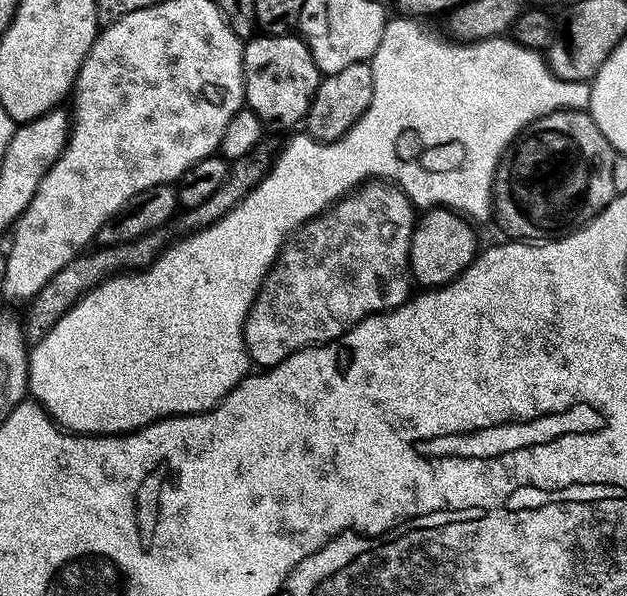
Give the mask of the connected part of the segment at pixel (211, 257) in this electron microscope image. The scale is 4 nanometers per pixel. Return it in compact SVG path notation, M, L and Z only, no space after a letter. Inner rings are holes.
M413 17L390 18L383 29L383 41L379 41L379 49L373 55L371 66L375 77L375 93L371 97L371 105L363 117L359 117L357 126L330 143L320 143L318 139L312 139L308 133L300 133L282 151L276 152L275 158L268 173L247 193L242 203L237 203L231 213L227 213L219 221L215 221L210 227L202 231L186 234L185 239L173 243L164 248L161 254L153 260L153 264L139 271L114 275L111 279L104 279L98 287L86 293L78 303L39 341L29 353L29 390L28 394L36 402L41 404L43 410L57 422L58 427L65 428L66 432L74 435L127 435L130 431L137 431L146 427L149 423L156 423L171 415L198 415L204 411L210 411L220 399L227 397L231 389L237 387L237 382L244 379L251 371L251 360L245 348L243 337L243 325L251 305L255 301L257 291L265 275L273 267L286 239L296 232L297 228L304 225L308 219L320 215L322 211L329 210L342 195L347 195L360 187L362 183L381 181L386 176L391 177L392 182L400 187L402 193L413 203L414 208L428 209L430 207L447 207L450 211L465 216L470 221L490 218L493 209L493 182L497 166L503 152L509 148L513 138L528 123L534 123L539 117L549 115L553 111L566 109L585 109L589 105L589 83L576 83L575 81L563 81L551 73L548 62L543 58L542 52L527 49L522 43L509 37L496 39L484 39L478 43L459 43L450 41L448 38L440 39L429 27L424 27L424 22ZM364 127L393 127L393 140L389 147L393 150L393 163L385 160L385 143L377 135L364 131Z

